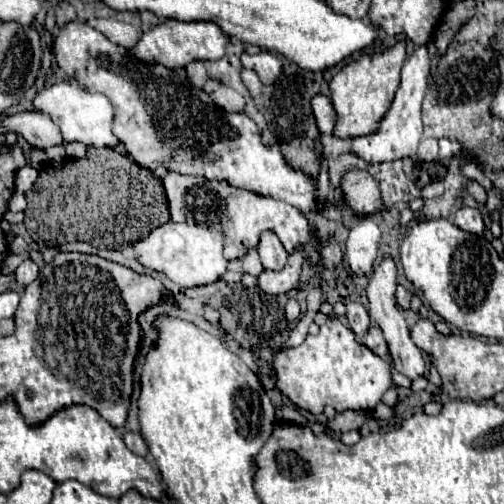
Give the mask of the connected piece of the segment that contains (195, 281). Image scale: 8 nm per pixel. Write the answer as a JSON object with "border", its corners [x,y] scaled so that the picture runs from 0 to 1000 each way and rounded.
{"border":[[[331,440],[308,456],[272,484],[264,484],[264,496],[272,504],[272,520],[280,520],[288,532],[327,544],[335,556],[343,556],[355,567],[403,567],[431,560],[435,548],[450,536],[450,516],[442,512],[442,468],[435,456],[399,448],[387,440]]]}

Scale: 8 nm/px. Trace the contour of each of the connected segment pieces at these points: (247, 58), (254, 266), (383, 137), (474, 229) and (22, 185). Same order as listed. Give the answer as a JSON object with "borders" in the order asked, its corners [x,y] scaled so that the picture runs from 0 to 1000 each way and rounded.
{"borders":[[[[482,103],[478,123],[486,135],[498,135],[514,147],[522,167],[538,167],[554,147],[558,147],[558,119],[534,103],[514,103],[514,107],[490,107]]],[[[506,496],[490,500],[490,508],[482,508],[478,524],[482,524],[482,540],[490,540],[490,544],[498,544],[498,548],[506,548],[506,552],[522,540],[518,516],[514,516],[514,508],[510,508],[510,500],[506,500]]],[[[827,91],[819,99],[819,107],[804,119],[800,139],[796,139],[796,167],[788,175],[784,198],[776,206],[776,214],[768,218],[768,226],[760,230],[760,238],[752,242],[748,262],[728,266],[728,270],[712,270],[700,278],[696,298],[724,313],[724,321],[732,325],[752,325],[752,321],[772,321],[772,317],[788,317],[788,313],[819,313],[835,278],[835,202],[839,202],[839,187],[847,179],[847,155],[851,155],[851,139],[855,139],[855,107],[847,99],[847,91]]],[[[915,409],[903,425],[899,437],[915,456],[931,460],[931,464],[946,464],[958,468],[962,460],[962,444],[958,444],[958,425],[950,413],[931,413],[931,409]]],[[[62,329],[38,333],[38,341],[30,345],[30,381],[34,385],[50,385],[65,369],[73,349],[77,349],[77,341],[69,333],[62,333]]]]}

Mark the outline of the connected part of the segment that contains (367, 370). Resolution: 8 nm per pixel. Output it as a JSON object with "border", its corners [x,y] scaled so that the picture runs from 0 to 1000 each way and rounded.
{"border":[[[649,631],[637,659],[629,667],[609,663],[597,687],[542,690],[522,679],[518,687],[506,683],[506,702],[514,718],[546,734],[550,774],[621,825],[637,825],[645,806],[661,806],[669,817],[740,813],[756,798],[756,786],[780,770],[772,718],[712,683],[704,663],[673,631]]]}

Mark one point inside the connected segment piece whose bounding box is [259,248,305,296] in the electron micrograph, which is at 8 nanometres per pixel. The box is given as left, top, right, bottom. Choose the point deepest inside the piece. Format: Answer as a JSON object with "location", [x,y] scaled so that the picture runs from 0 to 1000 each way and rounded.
{"location":[546,562]}

